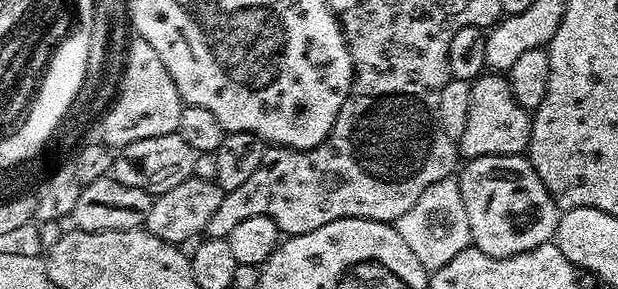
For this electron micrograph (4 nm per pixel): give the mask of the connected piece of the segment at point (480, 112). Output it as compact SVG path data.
M484 73L470 84L470 89L468 120L457 142L458 154L467 161L486 155L524 154L531 142L532 116L513 97L511 84L502 74Z

